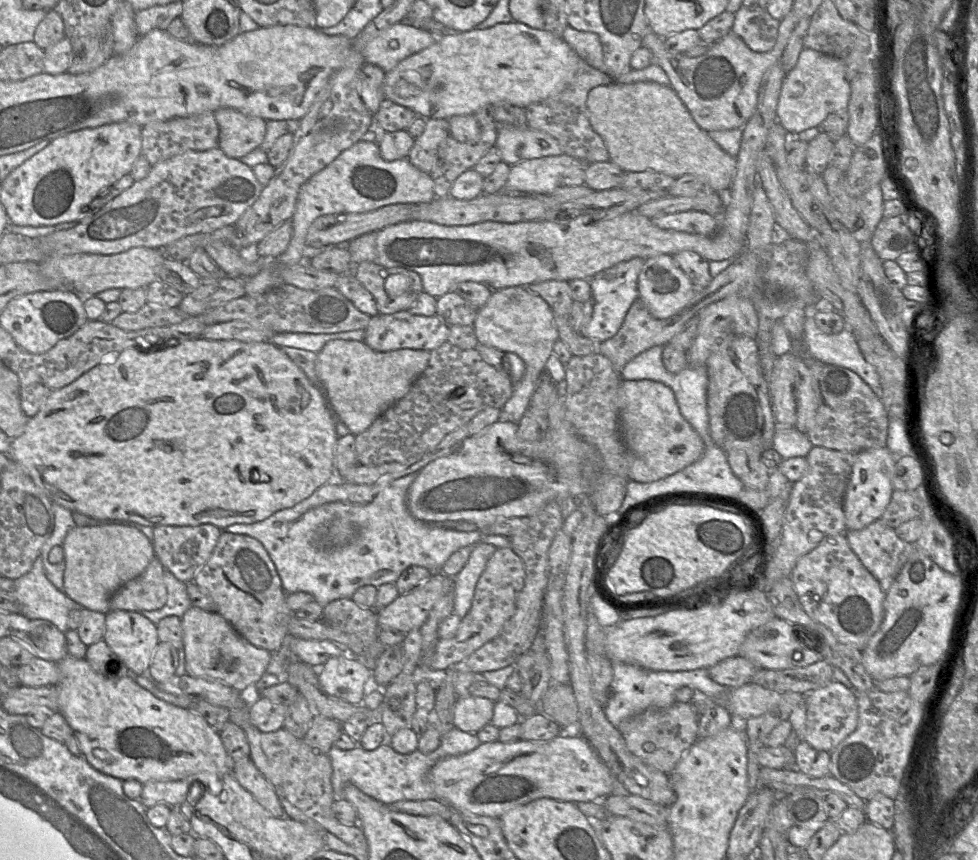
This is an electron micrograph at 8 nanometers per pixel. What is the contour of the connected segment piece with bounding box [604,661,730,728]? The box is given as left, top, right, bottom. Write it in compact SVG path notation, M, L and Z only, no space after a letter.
M612 661L613 678L610 684L610 698L604 707L604 713L613 726L631 716L648 709L666 709L676 702L675 692L683 686L699 690L713 699L726 696L726 688L711 679L704 668L687 671L654 671L620 661Z

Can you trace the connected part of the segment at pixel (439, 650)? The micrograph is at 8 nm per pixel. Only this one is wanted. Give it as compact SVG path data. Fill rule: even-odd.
M511 547L497 549L477 582L472 606L462 618L455 635L448 639L440 638L430 665L421 668L436 671L460 666L472 652L499 634L515 610L516 597L523 588L524 581L525 568L520 556Z

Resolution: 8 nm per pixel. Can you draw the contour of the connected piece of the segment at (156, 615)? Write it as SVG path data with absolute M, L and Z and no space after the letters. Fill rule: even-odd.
M164 570L164 584L167 591L165 605L157 610L140 612L155 625L158 624L161 619L168 616L181 618L184 613L192 607L187 594L187 583L178 580L171 572Z

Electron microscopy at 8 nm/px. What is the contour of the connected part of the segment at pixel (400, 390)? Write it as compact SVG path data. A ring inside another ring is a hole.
M333 340L327 342L317 353L316 373L321 382L321 392L334 418L344 423L350 434L356 436L368 429L379 416L410 391L415 380L426 369L430 356L431 351L427 350L398 349L378 352L364 341Z

